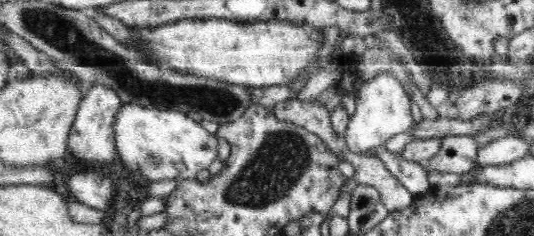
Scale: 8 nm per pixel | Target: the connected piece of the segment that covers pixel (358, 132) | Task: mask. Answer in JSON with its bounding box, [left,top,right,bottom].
[344,72,416,155]

